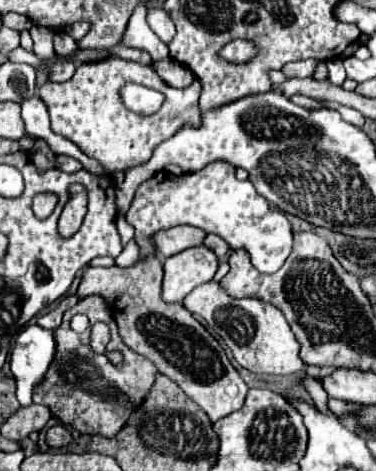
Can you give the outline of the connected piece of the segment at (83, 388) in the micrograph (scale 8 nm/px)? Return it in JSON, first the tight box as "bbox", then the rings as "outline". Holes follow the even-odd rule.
{"bbox":[34,296,158,436],"outline":[[[88,296],[80,300],[74,308],[66,310],[64,322],[54,332],[54,338],[58,342],[58,352],[46,374],[46,380],[38,386],[38,390],[34,390],[34,402],[48,406],[54,418],[58,418],[62,424],[70,424],[74,430],[82,430],[86,434],[100,434],[100,436],[118,434],[118,430],[122,430],[130,414],[146,400],[146,394],[150,392],[150,386],[156,380],[158,368],[154,366],[154,362],[130,350],[122,342],[118,334],[118,326],[102,296]],[[74,314],[86,314],[90,318],[90,324],[96,324],[100,320],[110,326],[112,340],[108,342],[106,350],[108,352],[120,350],[124,354],[122,366],[112,366],[106,354],[96,354],[90,348],[90,332],[76,334],[70,328],[70,318]]]}

